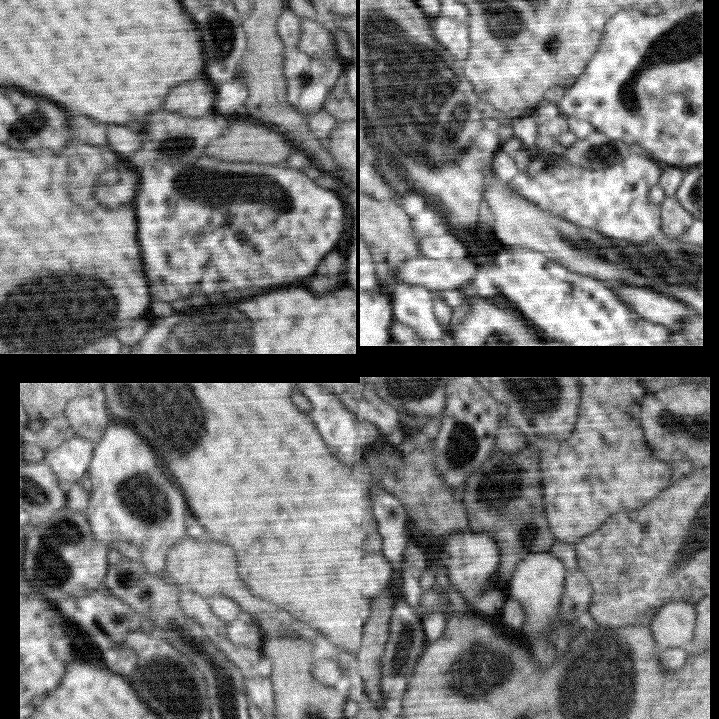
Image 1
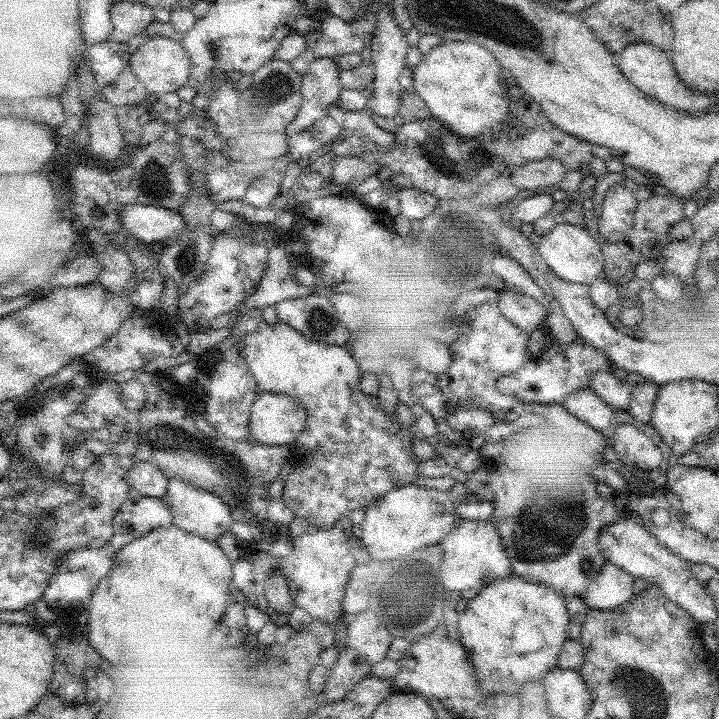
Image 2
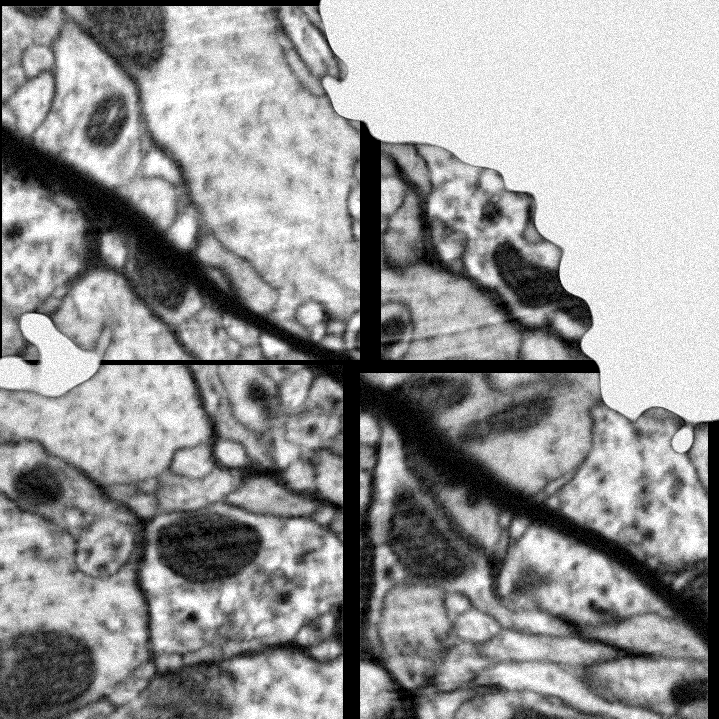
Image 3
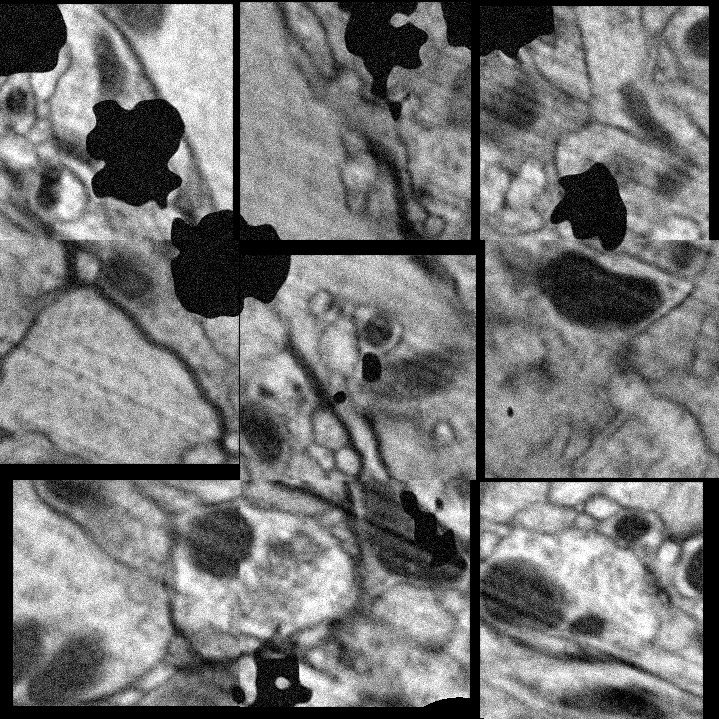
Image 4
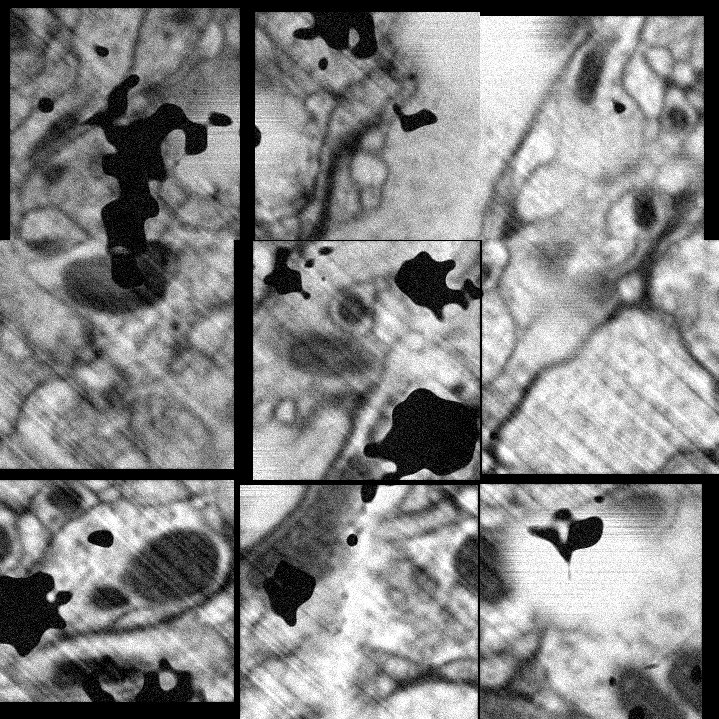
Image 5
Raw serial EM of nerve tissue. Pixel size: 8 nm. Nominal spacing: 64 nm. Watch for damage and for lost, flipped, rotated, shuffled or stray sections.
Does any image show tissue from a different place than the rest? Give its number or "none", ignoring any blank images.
2

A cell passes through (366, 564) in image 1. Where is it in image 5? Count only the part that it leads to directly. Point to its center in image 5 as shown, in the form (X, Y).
(367, 168)

